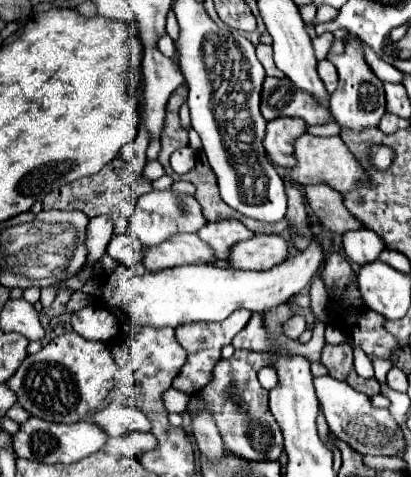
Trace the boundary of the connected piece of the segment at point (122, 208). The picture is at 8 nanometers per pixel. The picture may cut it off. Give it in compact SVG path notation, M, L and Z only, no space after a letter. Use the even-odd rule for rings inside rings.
M120 157L108 163L100 173L92 177L78 179L76 183L68 183L42 199L42 209L62 209L62 211L82 211L88 219L98 215L108 215L114 221L114 233L128 231L128 219L132 217L137 199L144 193L152 191L142 175L134 175L129 166Z

